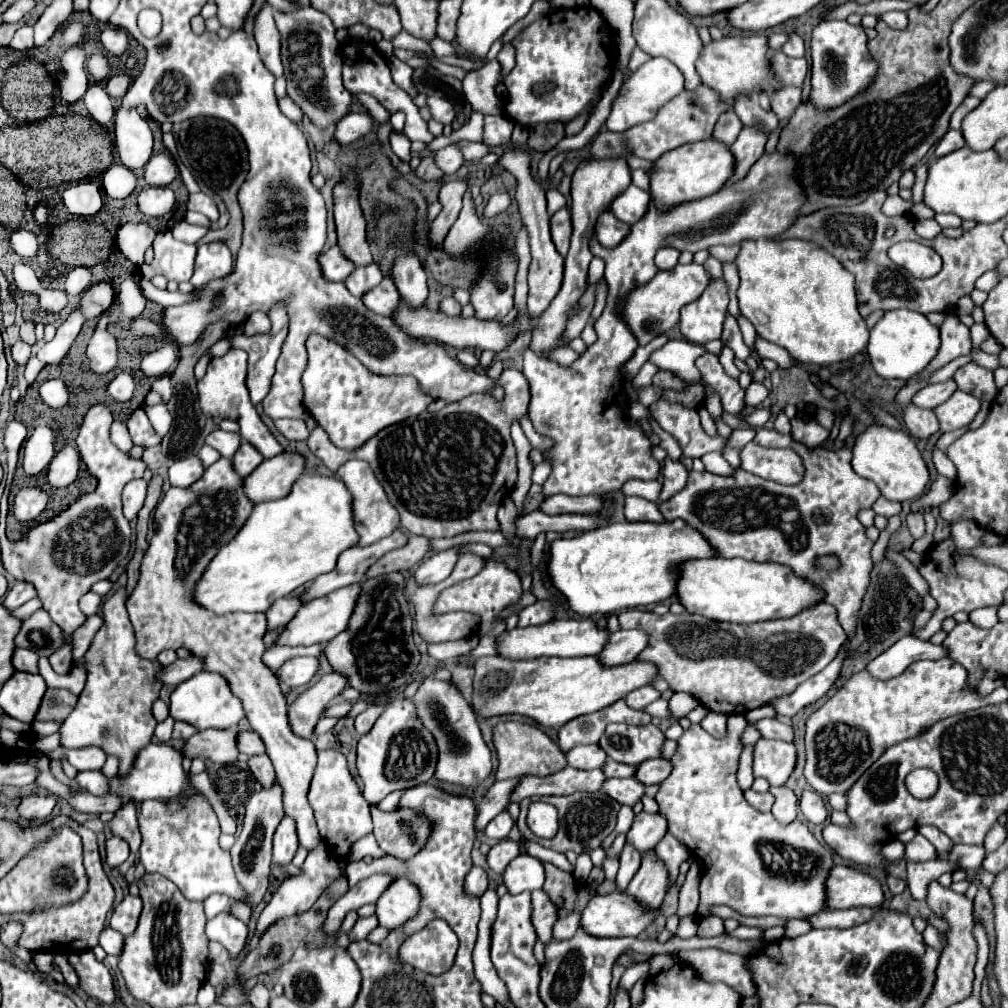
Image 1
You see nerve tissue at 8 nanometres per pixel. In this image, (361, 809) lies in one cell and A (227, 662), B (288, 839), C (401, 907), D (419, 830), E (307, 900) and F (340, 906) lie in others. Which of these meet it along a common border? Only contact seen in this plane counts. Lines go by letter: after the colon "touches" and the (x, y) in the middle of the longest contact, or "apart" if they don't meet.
A: touches (308, 800)
B: apart
C: apart
D: touches (371, 818)
E: touches (328, 850)
F: apart

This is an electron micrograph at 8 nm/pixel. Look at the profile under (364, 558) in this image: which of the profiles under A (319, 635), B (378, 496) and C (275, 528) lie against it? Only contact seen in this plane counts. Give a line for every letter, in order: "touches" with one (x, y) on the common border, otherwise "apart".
A: touches (332, 591)
B: touches (378, 540)
C: touches (334, 566)

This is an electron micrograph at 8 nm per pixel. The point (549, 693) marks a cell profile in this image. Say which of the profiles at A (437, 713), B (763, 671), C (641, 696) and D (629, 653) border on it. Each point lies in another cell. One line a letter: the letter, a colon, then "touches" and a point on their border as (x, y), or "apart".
A: touches (473, 711)
B: touches (650, 663)
C: touches (635, 689)
D: touches (612, 667)

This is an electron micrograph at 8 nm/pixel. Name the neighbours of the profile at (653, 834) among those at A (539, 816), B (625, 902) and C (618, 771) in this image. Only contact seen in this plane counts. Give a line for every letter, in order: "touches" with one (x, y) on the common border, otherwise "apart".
A: apart
B: apart
C: apart

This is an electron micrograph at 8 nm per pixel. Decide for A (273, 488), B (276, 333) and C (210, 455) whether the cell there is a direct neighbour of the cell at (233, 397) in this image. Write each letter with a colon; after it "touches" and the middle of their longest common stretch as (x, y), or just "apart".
A: touches (275, 455)
B: touches (246, 374)
C: apart

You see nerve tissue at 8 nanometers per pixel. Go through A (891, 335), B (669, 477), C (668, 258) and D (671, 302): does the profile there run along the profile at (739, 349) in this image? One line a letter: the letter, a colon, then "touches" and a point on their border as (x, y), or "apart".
A: apart
B: apart
C: apart
D: apart

